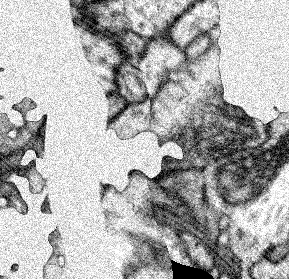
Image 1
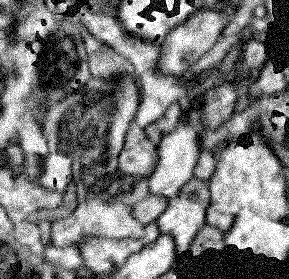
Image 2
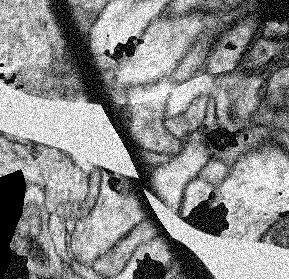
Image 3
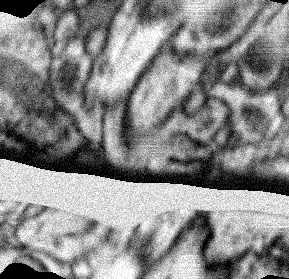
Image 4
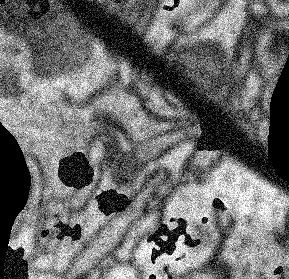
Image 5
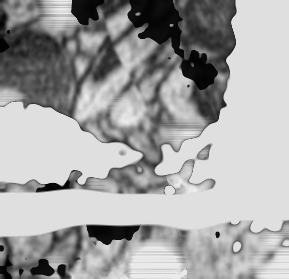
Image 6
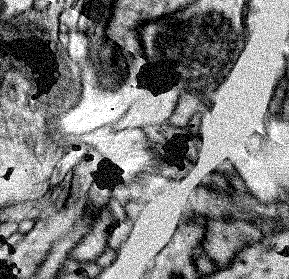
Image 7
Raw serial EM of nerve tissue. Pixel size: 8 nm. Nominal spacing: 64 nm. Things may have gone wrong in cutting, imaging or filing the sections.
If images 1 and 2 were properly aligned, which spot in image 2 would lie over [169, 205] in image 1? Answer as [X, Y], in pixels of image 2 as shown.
[105, 21]

